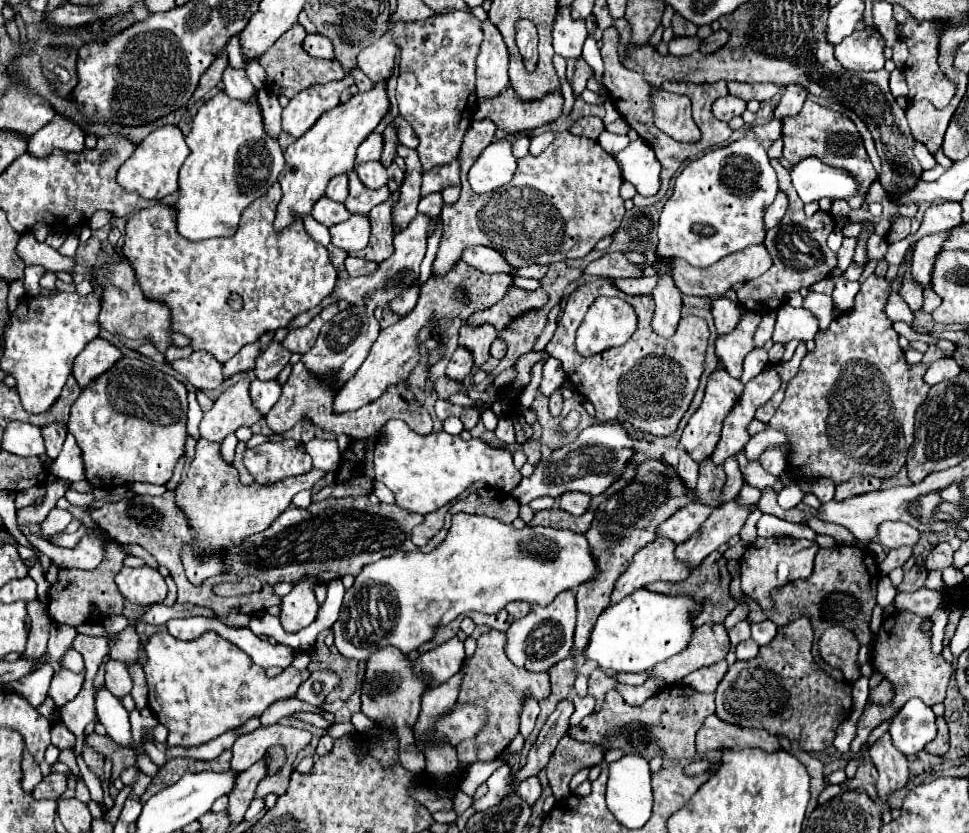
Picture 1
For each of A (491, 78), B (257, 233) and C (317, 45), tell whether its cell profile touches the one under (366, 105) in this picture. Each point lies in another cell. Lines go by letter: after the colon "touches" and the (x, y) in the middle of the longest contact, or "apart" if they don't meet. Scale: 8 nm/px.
A: apart
B: touches (275, 212)
C: apart

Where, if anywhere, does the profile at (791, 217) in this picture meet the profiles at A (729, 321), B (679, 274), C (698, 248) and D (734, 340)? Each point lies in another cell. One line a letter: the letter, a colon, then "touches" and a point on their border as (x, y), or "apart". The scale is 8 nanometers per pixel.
A: touches (743, 304)
B: touches (766, 269)
C: touches (775, 173)
D: touches (754, 311)

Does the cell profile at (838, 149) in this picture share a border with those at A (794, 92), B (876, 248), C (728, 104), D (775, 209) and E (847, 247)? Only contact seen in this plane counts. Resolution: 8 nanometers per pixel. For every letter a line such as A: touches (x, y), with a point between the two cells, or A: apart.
A: touches (796, 113)
B: apart
C: apart
D: apart
E: apart

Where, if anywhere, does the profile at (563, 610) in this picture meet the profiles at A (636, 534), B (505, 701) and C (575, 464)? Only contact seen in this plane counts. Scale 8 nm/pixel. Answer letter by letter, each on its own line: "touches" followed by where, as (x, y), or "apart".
A: touches (575, 624)
B: touches (516, 665)
C: apart

